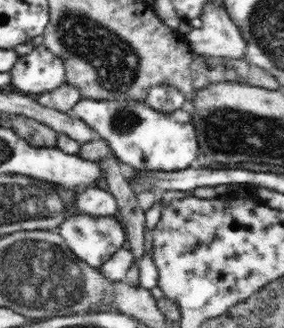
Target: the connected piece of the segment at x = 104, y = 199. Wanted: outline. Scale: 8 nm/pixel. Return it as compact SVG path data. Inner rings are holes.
M90 187L78 195L78 201L71 206L72 215L79 212L97 217L115 216L118 212L117 199L109 191Z

